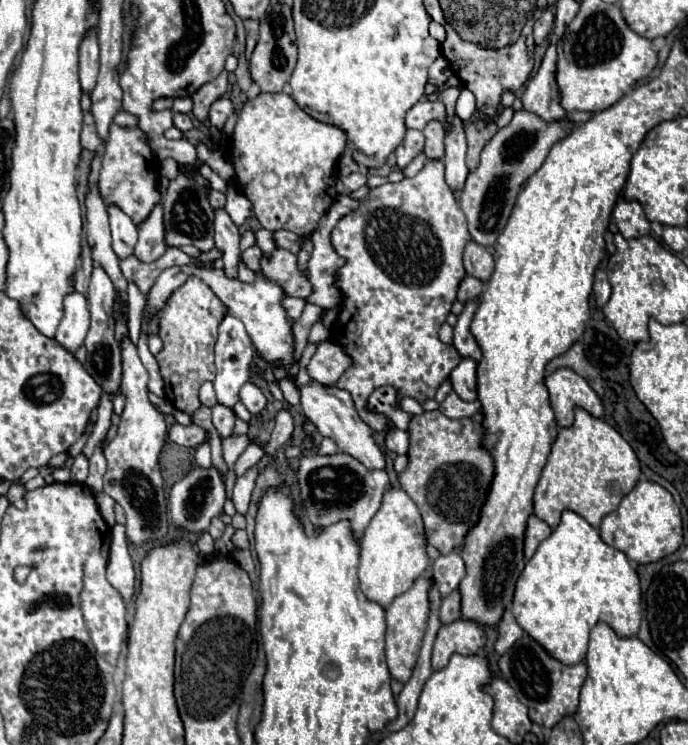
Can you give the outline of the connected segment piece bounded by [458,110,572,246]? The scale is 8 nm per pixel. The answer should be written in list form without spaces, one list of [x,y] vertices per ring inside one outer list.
[[[518,110],[514,112],[512,122],[502,130],[498,130],[498,134],[484,146],[478,168],[468,174],[466,184],[458,196],[460,206],[470,224],[468,230],[474,242],[482,246],[492,246],[498,240],[500,232],[508,222],[508,216],[514,208],[522,184],[542,166],[550,148],[568,136],[568,130],[564,126],[572,126],[572,122],[570,120],[546,122],[528,110]]]

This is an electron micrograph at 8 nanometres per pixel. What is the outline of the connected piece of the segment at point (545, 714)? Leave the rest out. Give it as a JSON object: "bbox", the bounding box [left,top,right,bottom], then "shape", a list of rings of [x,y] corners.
{"bbox":[498,634,586,728],"shape":[[[524,634],[508,652],[500,656],[498,668],[502,672],[502,678],[514,688],[516,698],[530,710],[530,720],[552,728],[556,726],[564,716],[572,716],[578,710],[578,696],[580,688],[586,680],[586,664],[578,662],[574,666],[566,666],[552,658],[534,638]]]}

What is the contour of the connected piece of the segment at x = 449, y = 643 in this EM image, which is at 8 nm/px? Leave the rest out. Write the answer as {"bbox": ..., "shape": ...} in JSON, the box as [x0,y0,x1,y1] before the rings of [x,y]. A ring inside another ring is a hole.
{"bbox":[432,618,486,670],"shape":[[[458,618],[452,624],[444,624],[438,630],[434,652],[432,652],[432,668],[440,670],[448,664],[452,654],[476,654],[486,644],[484,628],[474,620]]]}

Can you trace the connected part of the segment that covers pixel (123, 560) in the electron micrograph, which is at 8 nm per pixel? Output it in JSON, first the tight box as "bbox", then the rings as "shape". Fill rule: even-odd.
{"bbox":[106,524,136,600],"shape":[[[116,524],[112,528],[112,546],[110,546],[110,558],[106,566],[106,578],[122,594],[124,600],[130,600],[134,596],[136,574],[128,554],[128,544],[126,544],[126,534],[122,524]]]}

